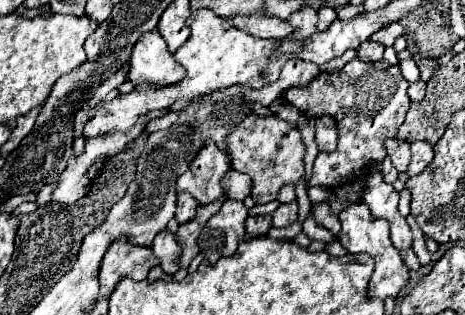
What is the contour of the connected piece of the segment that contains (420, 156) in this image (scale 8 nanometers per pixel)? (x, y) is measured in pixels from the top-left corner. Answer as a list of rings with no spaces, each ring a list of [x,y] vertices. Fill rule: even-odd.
[[[415,142],[411,144],[411,164],[407,168],[409,176],[415,176],[423,172],[423,168],[433,160],[433,146],[427,142]]]

